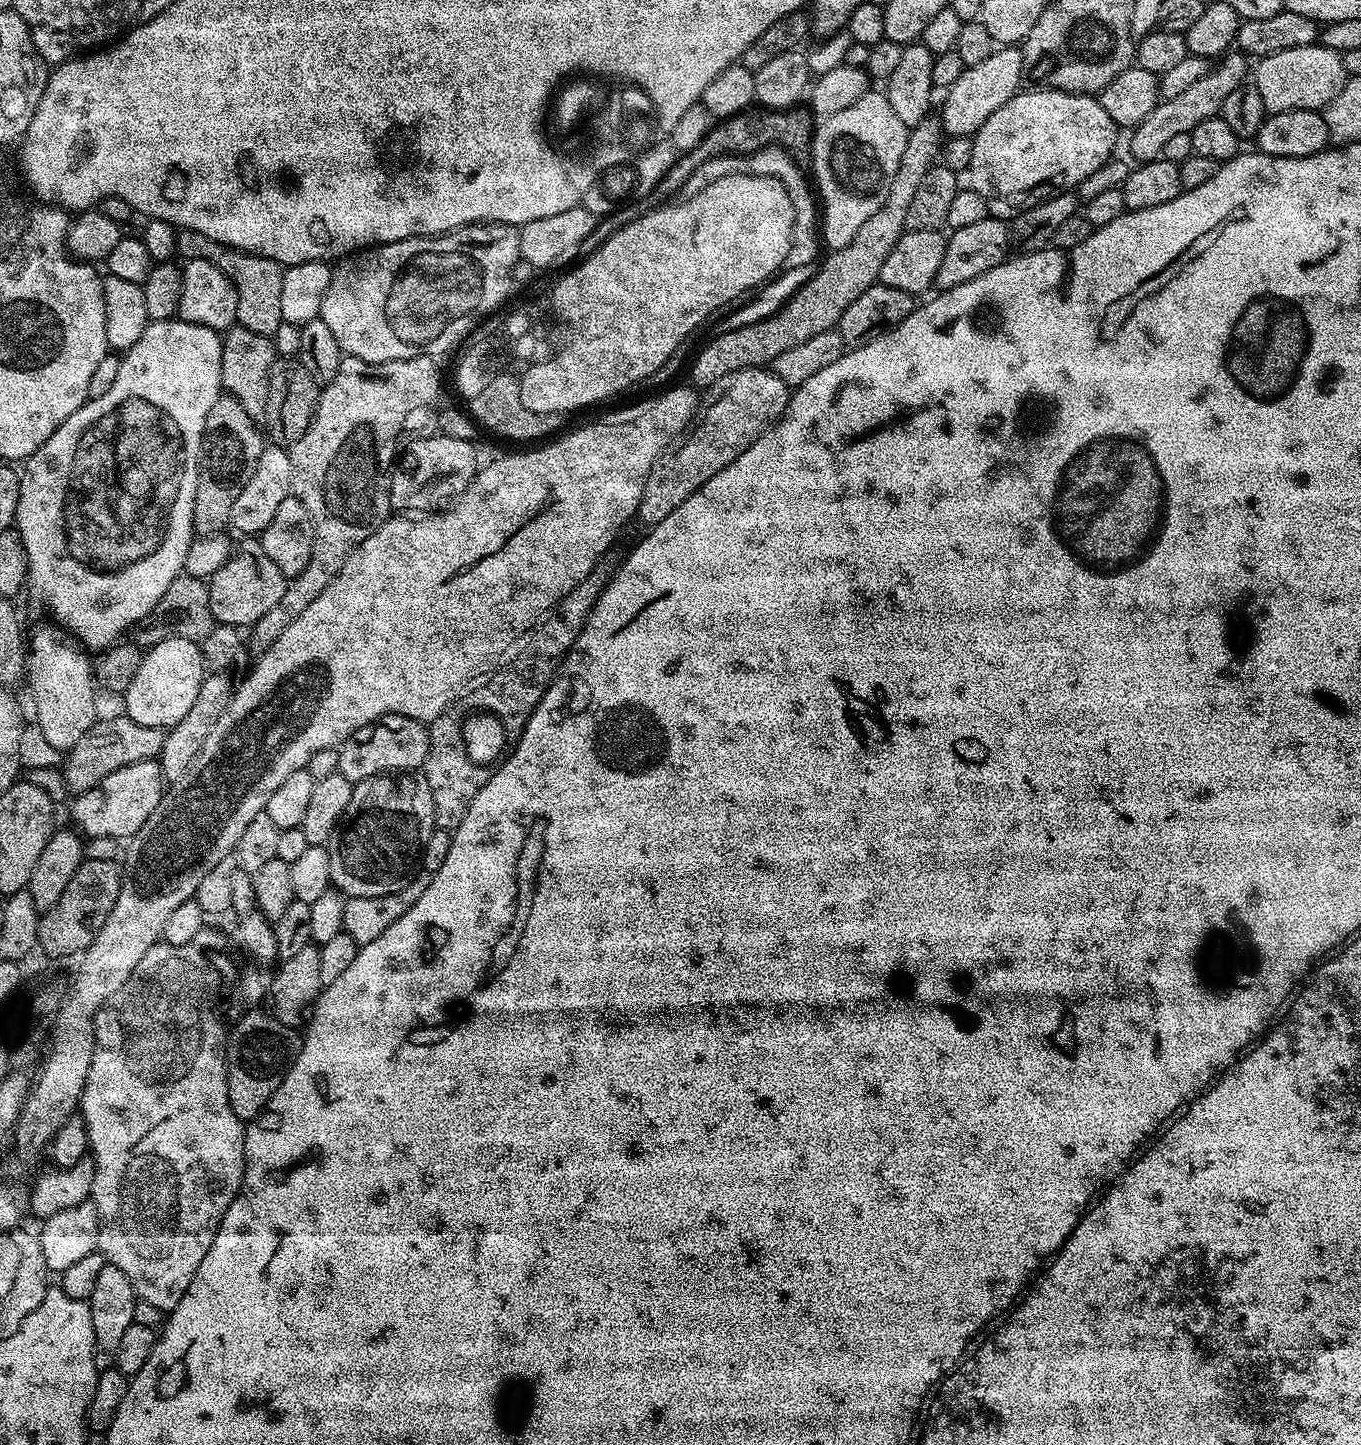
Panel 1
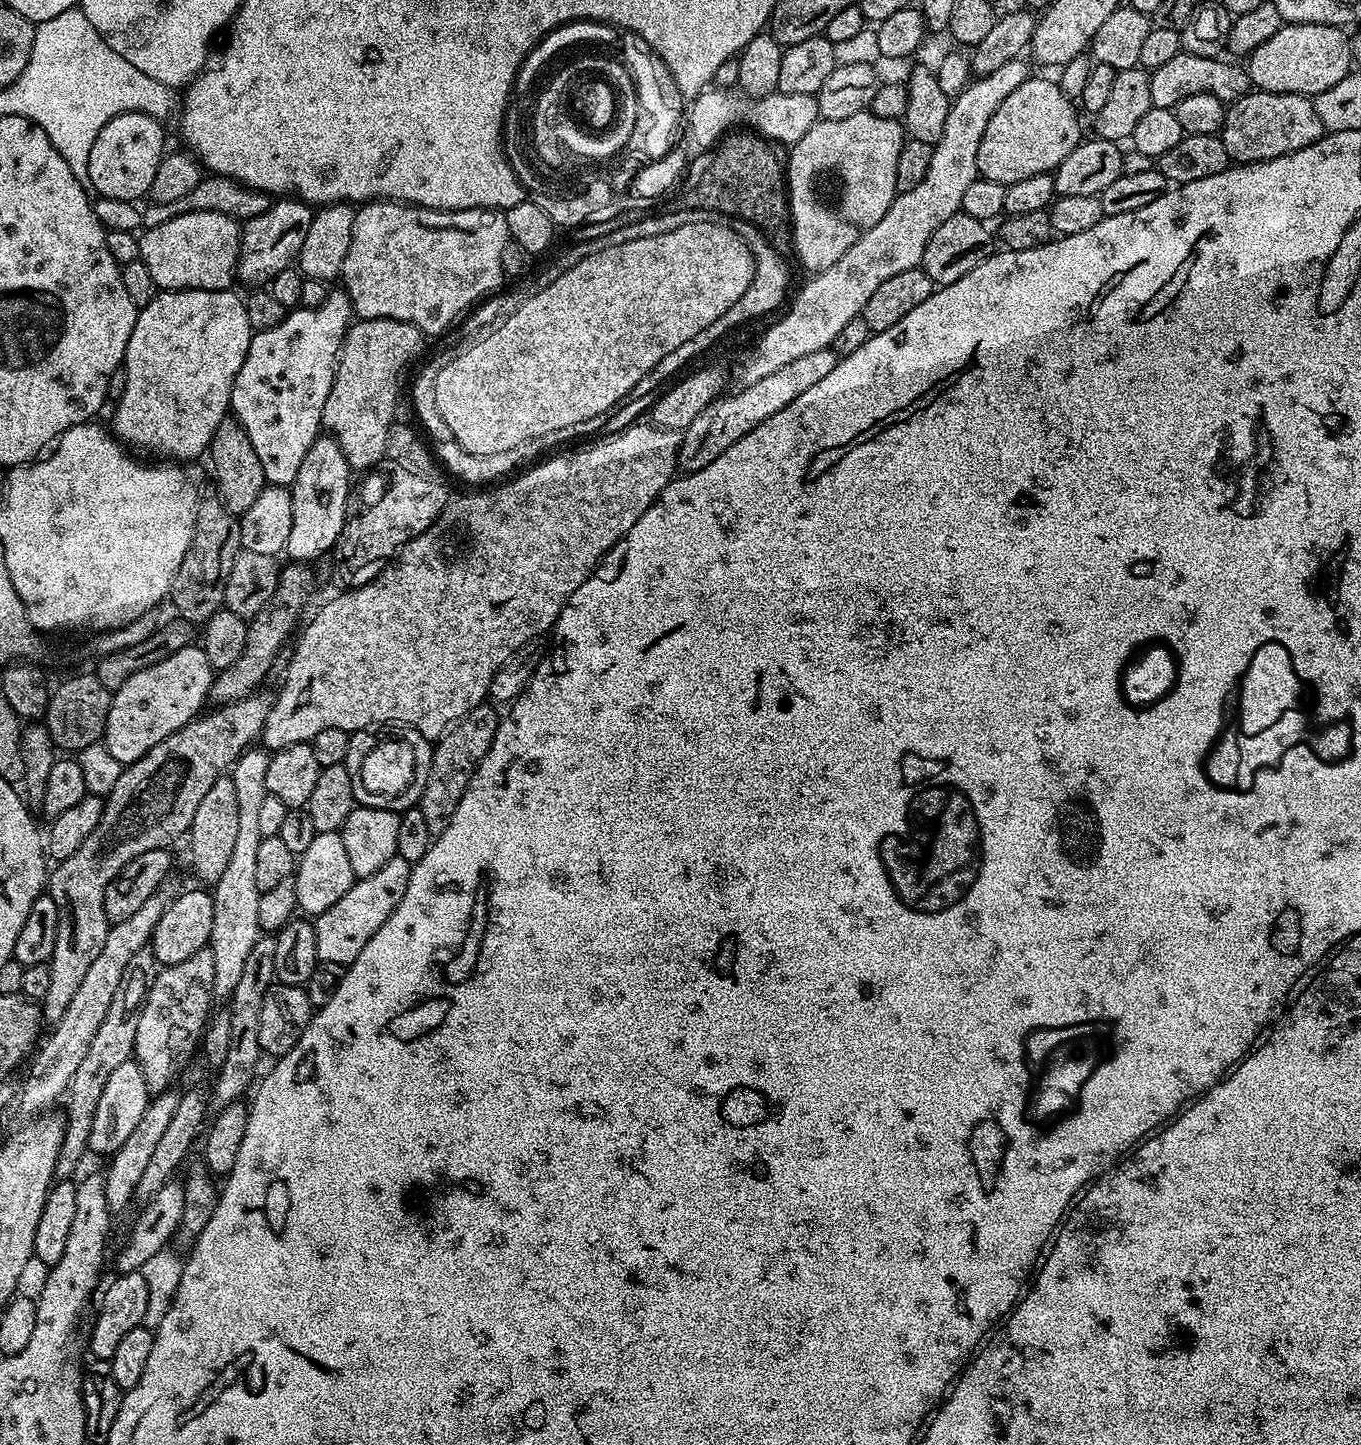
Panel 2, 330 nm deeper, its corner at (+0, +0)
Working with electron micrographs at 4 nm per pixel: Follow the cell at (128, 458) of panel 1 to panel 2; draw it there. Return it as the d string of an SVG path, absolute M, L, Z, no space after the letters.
M178 290L167 294L158 294L152 304L137 311L134 330L130 334L130 342L126 346L123 370L126 374L126 390L122 390L122 398L115 401L112 412L112 424L110 428L113 433L118 434L121 441L126 442L127 447L132 450L136 448L152 448L153 457L156 458L184 458L180 456L196 456L200 448L209 447L216 424L222 422L226 415L226 409L232 403L232 378L238 374L240 362L246 358L248 353L248 342L250 329L248 327L248 305L239 300L233 294L215 292L214 290Z

